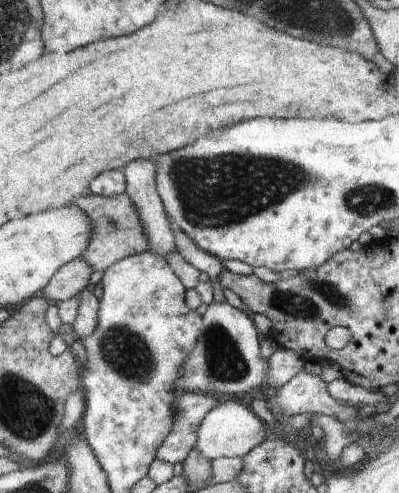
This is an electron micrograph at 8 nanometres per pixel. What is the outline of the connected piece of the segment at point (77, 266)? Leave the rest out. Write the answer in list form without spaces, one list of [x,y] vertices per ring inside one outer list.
[[[83,257],[78,258],[62,268],[43,293],[50,300],[54,300],[54,303],[80,297],[90,286],[90,278],[94,272],[96,270]]]

